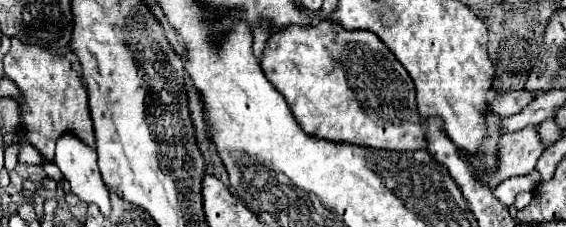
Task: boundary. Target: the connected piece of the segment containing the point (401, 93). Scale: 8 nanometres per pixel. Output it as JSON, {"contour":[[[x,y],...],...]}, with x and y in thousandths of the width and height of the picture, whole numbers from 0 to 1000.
{"contour":[[[565,97],[562,115],[502,115],[473,167],[459,291],[481,379],[505,432],[530,564],[555,608],[710,670],[756,652],[753,555],[742,537],[735,493],[728,344],[657,141],[608,132],[594,97]]]}

